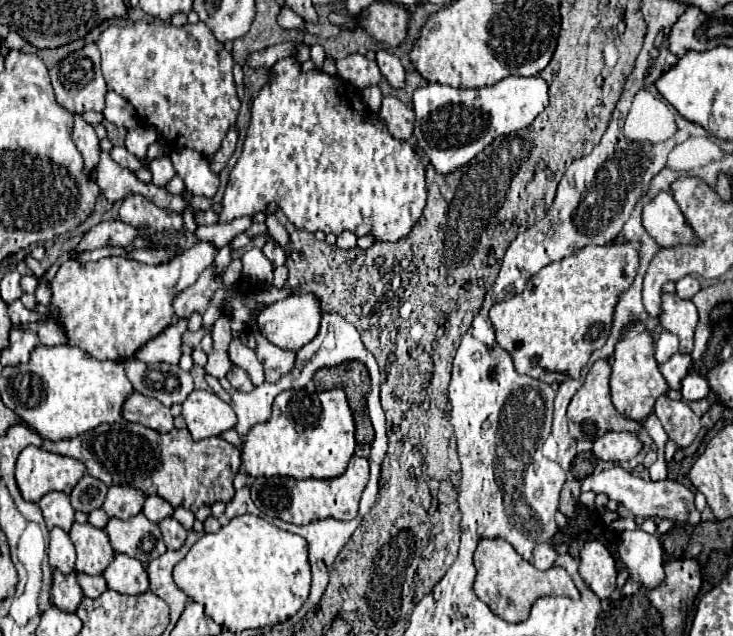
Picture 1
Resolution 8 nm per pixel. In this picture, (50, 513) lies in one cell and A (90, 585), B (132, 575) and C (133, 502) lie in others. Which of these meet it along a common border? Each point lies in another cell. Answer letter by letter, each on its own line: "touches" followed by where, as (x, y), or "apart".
A: apart
B: apart
C: apart

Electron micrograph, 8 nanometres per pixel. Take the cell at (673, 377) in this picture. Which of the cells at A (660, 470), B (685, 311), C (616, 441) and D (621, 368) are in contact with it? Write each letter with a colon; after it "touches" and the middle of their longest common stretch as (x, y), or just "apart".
A: apart
B: touches (683, 353)
C: apart
D: touches (663, 377)

